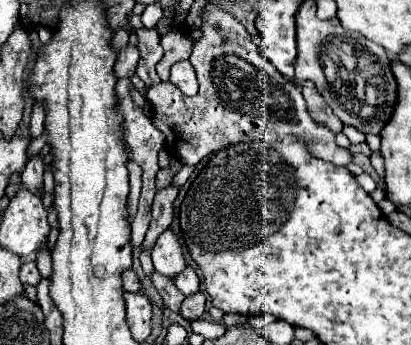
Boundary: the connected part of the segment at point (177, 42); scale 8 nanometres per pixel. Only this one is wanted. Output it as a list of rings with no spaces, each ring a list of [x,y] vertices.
[[[179,26],[175,30],[169,30],[167,34],[161,36],[161,46],[163,46],[163,58],[156,65],[156,72],[161,81],[169,81],[171,66],[187,60],[191,56],[195,40],[189,36],[189,30],[185,26]]]

